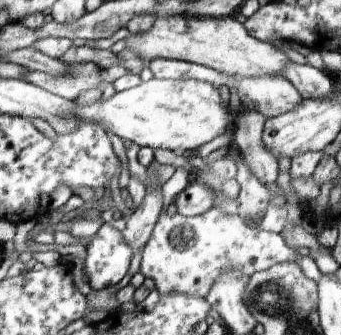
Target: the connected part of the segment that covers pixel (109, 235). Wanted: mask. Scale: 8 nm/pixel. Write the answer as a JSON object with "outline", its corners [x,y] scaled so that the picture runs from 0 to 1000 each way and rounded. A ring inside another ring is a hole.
{"outline":[[[299,669],[252,731],[246,821],[270,866],[302,866],[352,845],[375,815],[387,743],[358,696],[326,669]]]}

